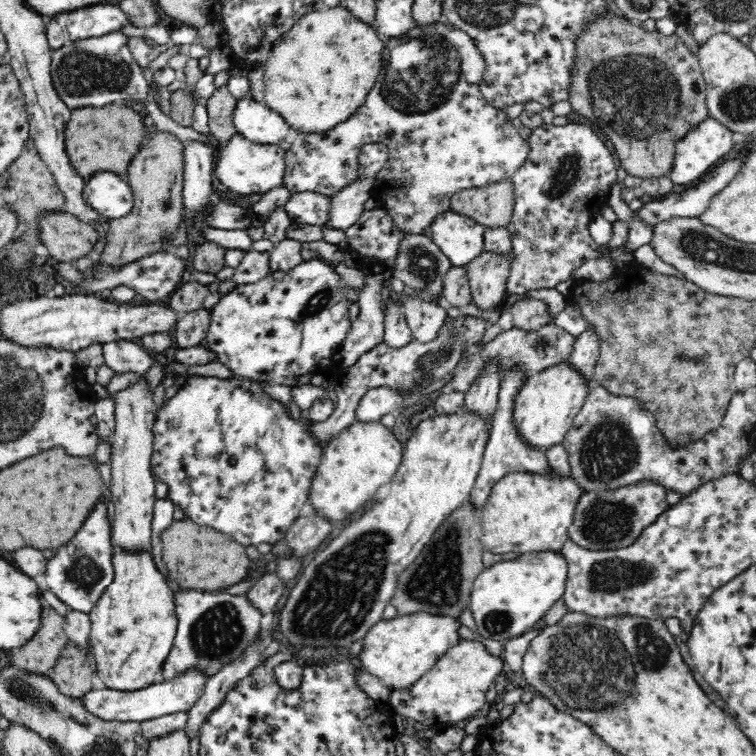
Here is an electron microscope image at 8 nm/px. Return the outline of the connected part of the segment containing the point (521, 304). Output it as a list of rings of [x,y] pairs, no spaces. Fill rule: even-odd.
[[[529,297],[516,302],[510,309],[514,326],[526,332],[536,332],[542,326],[555,324],[555,317],[550,306],[542,299]]]

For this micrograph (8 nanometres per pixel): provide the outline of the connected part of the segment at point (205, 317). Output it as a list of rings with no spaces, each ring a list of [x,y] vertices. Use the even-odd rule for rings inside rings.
[[[203,306],[184,314],[173,331],[175,347],[203,346],[210,322],[212,309]]]

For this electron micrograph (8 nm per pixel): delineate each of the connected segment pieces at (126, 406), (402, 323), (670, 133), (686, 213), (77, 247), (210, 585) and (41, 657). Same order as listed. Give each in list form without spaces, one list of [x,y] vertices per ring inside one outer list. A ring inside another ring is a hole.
[[[140,376],[135,382],[130,383],[114,393],[105,393],[105,397],[114,402],[115,429],[112,436],[112,461],[110,474],[110,500],[114,505],[114,522],[112,522],[111,536],[117,544],[124,549],[145,549],[151,547],[152,518],[154,516],[154,503],[156,500],[155,484],[152,479],[152,425],[154,424],[155,413],[159,407],[154,400],[152,385]]]
[[[388,299],[385,307],[385,332],[383,342],[393,348],[404,348],[414,339],[411,335],[407,320],[404,317],[404,308]]]
[[[611,12],[605,15],[602,20],[590,24],[587,34],[584,34],[577,43],[576,51],[576,66],[572,68],[574,71],[574,78],[572,78],[572,88],[570,88],[570,98],[568,101],[572,103],[572,109],[578,114],[588,117],[592,122],[598,124],[601,130],[606,134],[613,143],[615,153],[620,159],[621,166],[634,176],[637,181],[644,177],[655,177],[667,175],[672,168],[674,147],[676,140],[680,140],[688,129],[695,127],[702,120],[709,118],[708,106],[706,105],[705,82],[701,75],[701,68],[699,67],[699,60],[692,55],[688,48],[686,48],[676,37],[662,36],[658,32],[646,33],[642,27],[638,27],[641,22],[627,20],[625,23],[619,21]]]
[[[745,153],[714,167],[696,186],[682,192],[669,193],[662,198],[647,198],[638,215],[652,225],[674,217],[699,217],[708,208],[712,197],[734,178],[744,162],[744,156]]]
[[[42,211],[37,216],[37,237],[57,261],[74,262],[88,255],[98,240],[93,226],[68,211]]]
[[[175,520],[160,534],[162,562],[168,568],[170,580],[174,578],[184,590],[216,593],[244,580],[250,559],[246,549],[228,535],[209,527],[202,527],[192,520]]]
[[[42,605],[40,610],[40,626],[36,634],[12,652],[12,662],[28,671],[49,675],[56,664],[59,652],[69,641],[63,629],[65,617],[56,609]]]

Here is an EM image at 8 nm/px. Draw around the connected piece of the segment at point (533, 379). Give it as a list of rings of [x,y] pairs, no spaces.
[[[568,359],[533,372],[514,398],[514,419],[520,429],[520,435],[524,436],[532,447],[542,451],[553,444],[561,444],[572,421],[584,406],[591,387],[582,371],[576,369]]]

